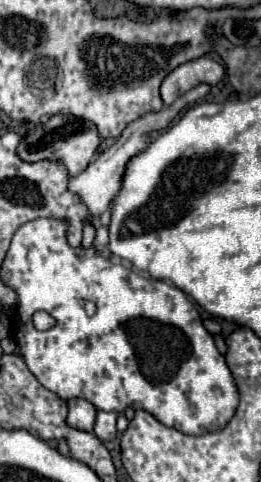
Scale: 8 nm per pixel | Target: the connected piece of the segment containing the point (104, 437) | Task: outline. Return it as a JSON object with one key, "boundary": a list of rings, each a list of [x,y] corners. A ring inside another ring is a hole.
{"boundary":[[[99,412],[97,420],[95,420],[95,436],[101,442],[115,440],[115,436],[117,436],[115,422],[117,422],[117,414],[115,412]]]}

